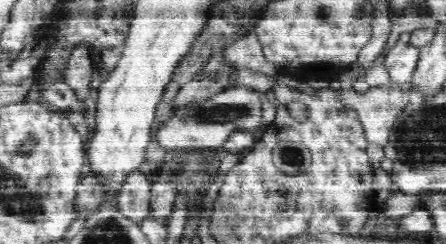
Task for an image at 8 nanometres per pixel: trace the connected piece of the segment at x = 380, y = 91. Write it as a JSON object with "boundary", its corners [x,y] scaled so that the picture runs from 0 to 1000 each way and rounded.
{"boundary":[[[791,250],[776,291],[762,299],[765,352],[774,352],[774,410],[805,447],[807,496],[816,516],[825,582],[836,582],[836,590],[861,602],[872,582],[874,537],[888,500],[895,451],[899,451],[908,426],[922,418],[922,402],[917,402],[915,389],[919,344],[874,340],[865,352],[830,361],[816,385],[800,381],[791,369],[789,352],[805,303],[809,303],[809,275],[805,275],[800,258],[803,250]]]}

